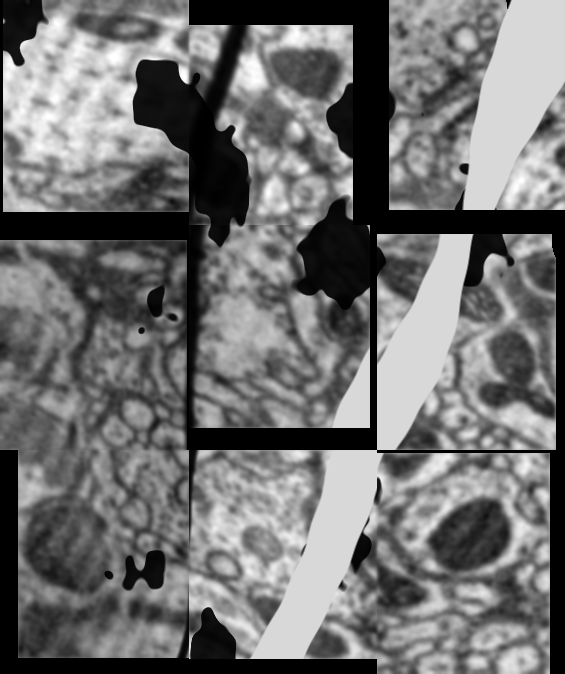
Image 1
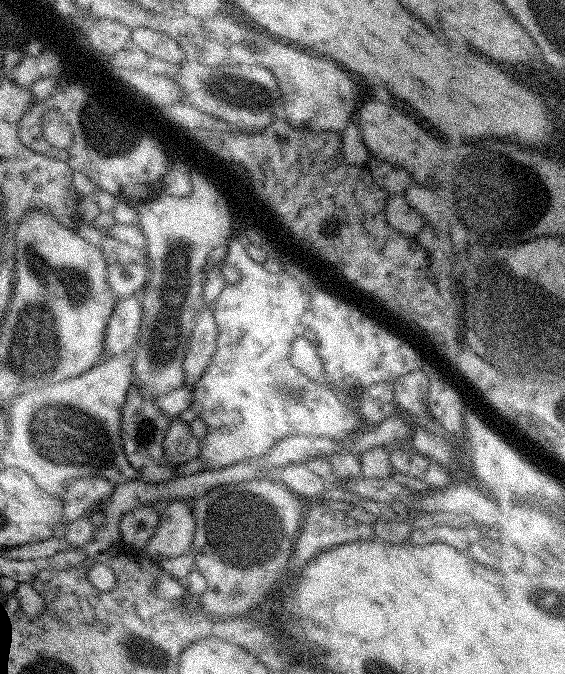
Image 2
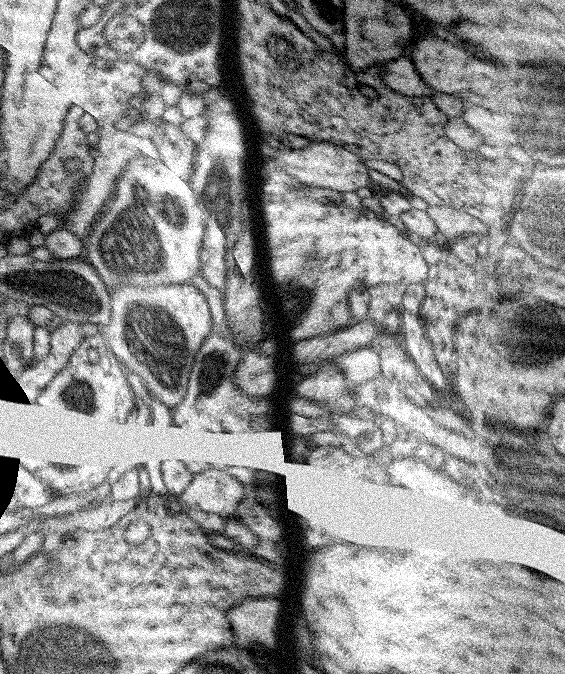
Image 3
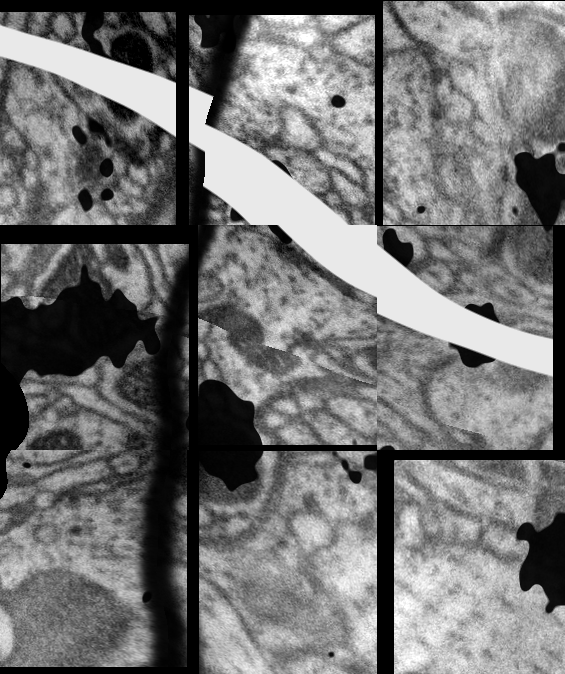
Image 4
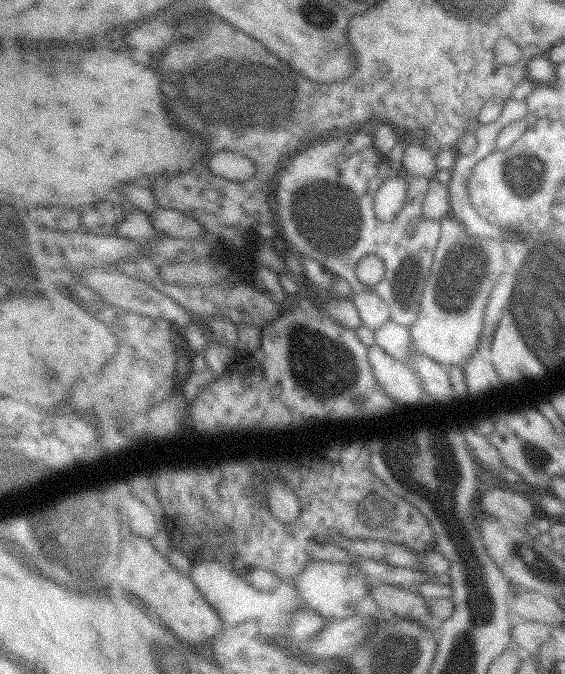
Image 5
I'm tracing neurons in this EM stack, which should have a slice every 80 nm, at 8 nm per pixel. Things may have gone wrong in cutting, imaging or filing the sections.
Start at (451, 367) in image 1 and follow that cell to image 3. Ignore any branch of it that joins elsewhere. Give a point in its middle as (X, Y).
(211, 253)

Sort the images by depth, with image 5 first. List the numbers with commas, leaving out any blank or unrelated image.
5, 4, 3, 2, 1

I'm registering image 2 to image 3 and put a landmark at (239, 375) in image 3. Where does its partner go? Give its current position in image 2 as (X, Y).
(172, 439)

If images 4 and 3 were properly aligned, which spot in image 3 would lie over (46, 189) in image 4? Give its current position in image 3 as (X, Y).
(120, 161)

